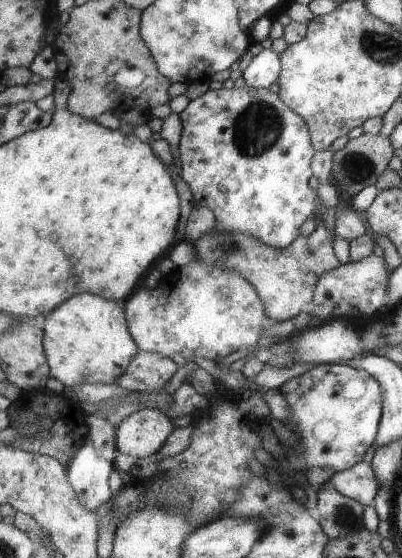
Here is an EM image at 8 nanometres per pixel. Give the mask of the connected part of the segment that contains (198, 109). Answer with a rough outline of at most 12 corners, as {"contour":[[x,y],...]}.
{"contour":[[268,88],[181,113],[192,203],[278,249],[331,209],[306,120]]}

